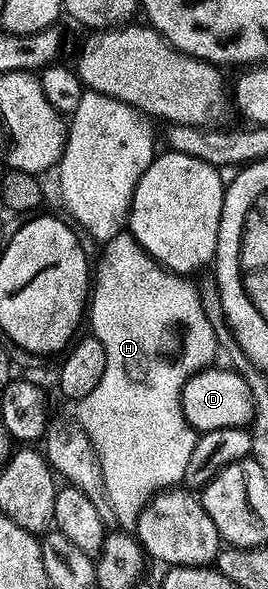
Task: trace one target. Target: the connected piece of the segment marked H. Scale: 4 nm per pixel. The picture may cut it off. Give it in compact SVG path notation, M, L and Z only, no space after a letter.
M121 232L103 243L100 263L94 266L94 281L90 286L91 333L102 340L106 348L106 372L94 390L78 402L81 428L90 438L102 468L106 496L114 508L116 526L121 531L135 531L144 505L157 494L183 483L190 452L194 452L197 431L186 420L180 397L184 385L199 370L207 370L218 355L214 328L202 312L200 291L184 278L163 270L149 251L137 244L131 233Z

